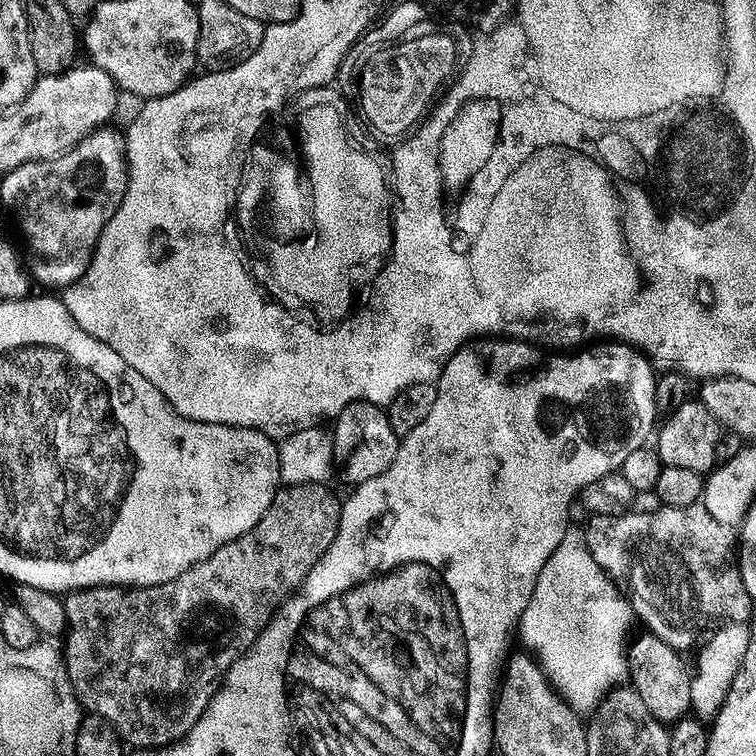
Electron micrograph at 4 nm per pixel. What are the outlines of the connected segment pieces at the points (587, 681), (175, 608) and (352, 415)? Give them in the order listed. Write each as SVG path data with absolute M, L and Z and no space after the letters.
M580 530L564 533L562 542L546 558L534 594L520 615L518 640L534 657L553 688L577 714L591 714L613 688L629 679L624 635L634 621L629 597L594 562Z
M327 483L323 484L285 484L276 489L274 498L270 506L266 506L266 514L258 518L258 522L246 534L226 542L210 558L202 562L192 564L190 570L182 570L178 578L170 582L162 582L158 586L149 588L85 588L69 592L63 597L64 613L68 619L66 637L68 641L62 644L62 655L64 665L68 671L68 677L72 683L72 689L76 692L76 697L80 700L81 709L89 713L106 718L110 726L120 735L121 741L137 750L145 748L165 748L168 744L177 740L182 740L192 727L194 722L208 709L208 703L212 701L212 696L217 690L217 685L223 681L232 663L239 656L247 652L256 637L260 635L264 625L272 619L277 608L300 587L300 583L306 578L306 574L312 569L320 555L330 546L330 542L336 537L336 527L340 521L341 497L335 496L328 489Z
M356 400L336 415L330 431L334 446L332 463L338 476L340 472L348 486L361 484L382 474L390 466L390 462L394 462L398 437L391 429L387 411L379 404Z

